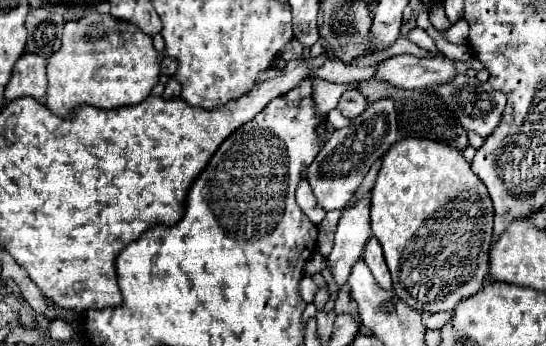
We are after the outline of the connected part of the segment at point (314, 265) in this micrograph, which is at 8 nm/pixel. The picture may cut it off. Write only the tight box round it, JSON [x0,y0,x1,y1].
[303,252,327,277]

